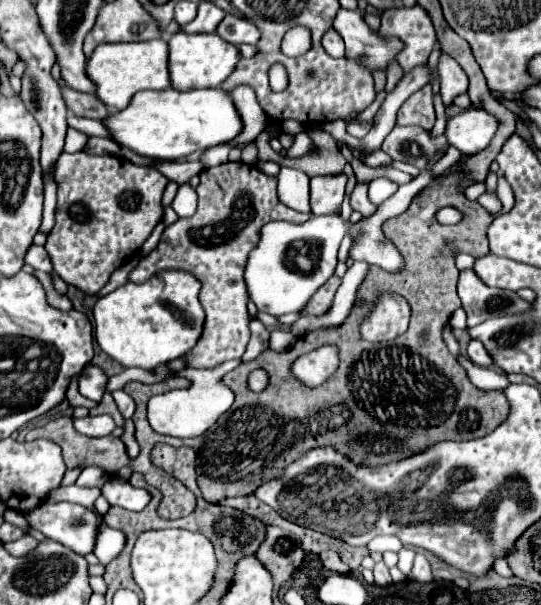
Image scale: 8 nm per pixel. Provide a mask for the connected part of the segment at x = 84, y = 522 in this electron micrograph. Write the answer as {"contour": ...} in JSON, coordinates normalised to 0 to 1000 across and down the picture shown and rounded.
{"contour":[[[133,830],[78,833],[78,840],[48,846],[48,860],[85,889],[104,893],[152,919],[174,909],[185,873],[185,853],[174,843]]]}

